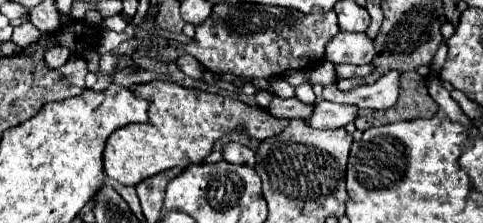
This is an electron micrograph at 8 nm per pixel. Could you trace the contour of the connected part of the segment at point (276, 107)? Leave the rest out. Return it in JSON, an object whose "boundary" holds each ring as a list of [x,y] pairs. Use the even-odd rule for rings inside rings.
{"boundary":[[[274,97],[270,101],[270,105],[266,107],[268,113],[272,113],[272,117],[282,117],[282,119],[300,119],[300,117],[306,117],[312,109],[310,105],[304,105],[300,103],[296,97],[292,99],[282,99],[282,97]]]}

